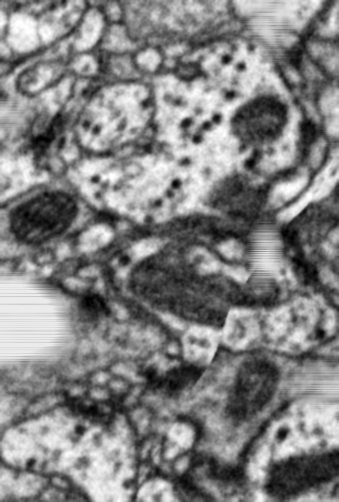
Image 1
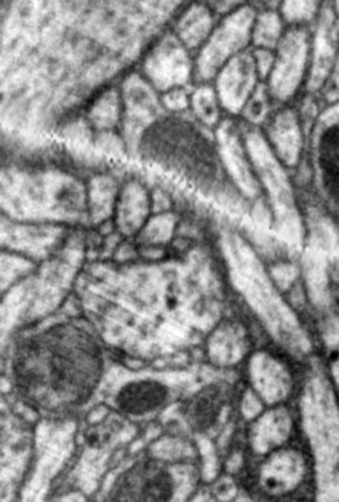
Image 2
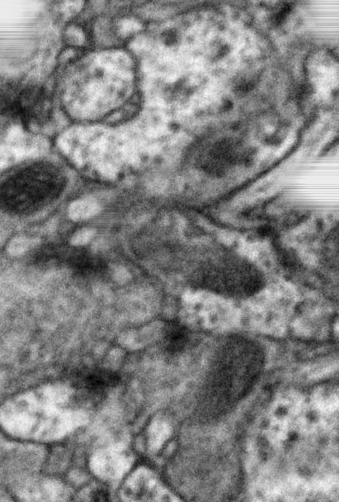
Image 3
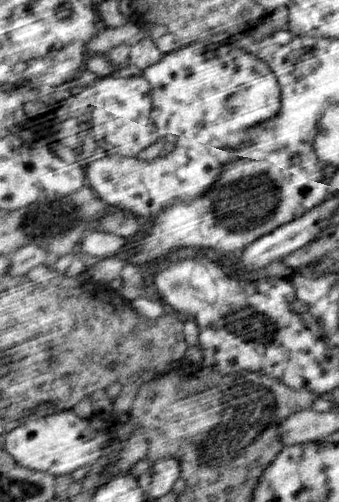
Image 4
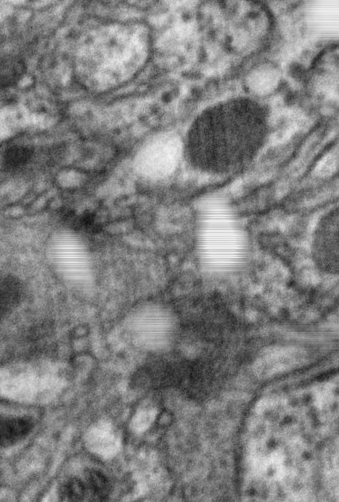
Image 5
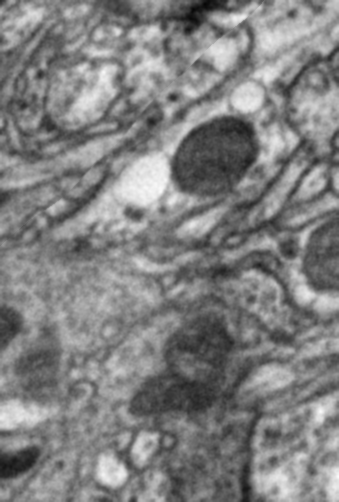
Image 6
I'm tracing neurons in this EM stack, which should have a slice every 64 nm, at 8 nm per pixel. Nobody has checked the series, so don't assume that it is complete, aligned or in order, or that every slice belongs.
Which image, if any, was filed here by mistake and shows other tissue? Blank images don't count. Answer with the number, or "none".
2

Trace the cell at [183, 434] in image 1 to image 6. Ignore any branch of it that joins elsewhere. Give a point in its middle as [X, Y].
[148, 445]

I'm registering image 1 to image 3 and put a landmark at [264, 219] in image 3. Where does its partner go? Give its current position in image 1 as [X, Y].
[287, 236]

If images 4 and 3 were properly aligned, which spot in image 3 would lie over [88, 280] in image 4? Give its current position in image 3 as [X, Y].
[64, 248]

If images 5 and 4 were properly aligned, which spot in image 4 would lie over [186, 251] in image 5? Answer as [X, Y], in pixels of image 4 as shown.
[205, 317]

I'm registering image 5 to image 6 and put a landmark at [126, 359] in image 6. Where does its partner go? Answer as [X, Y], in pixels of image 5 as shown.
[128, 334]

